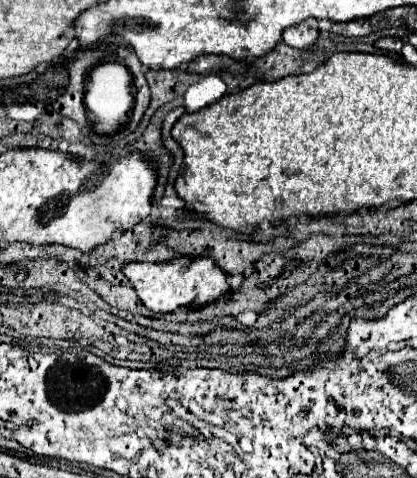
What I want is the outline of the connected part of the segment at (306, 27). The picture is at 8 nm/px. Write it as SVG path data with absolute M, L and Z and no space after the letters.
M302 20L300 24L286 28L282 32L282 42L292 46L292 48L308 48L316 42L318 38L318 20Z

